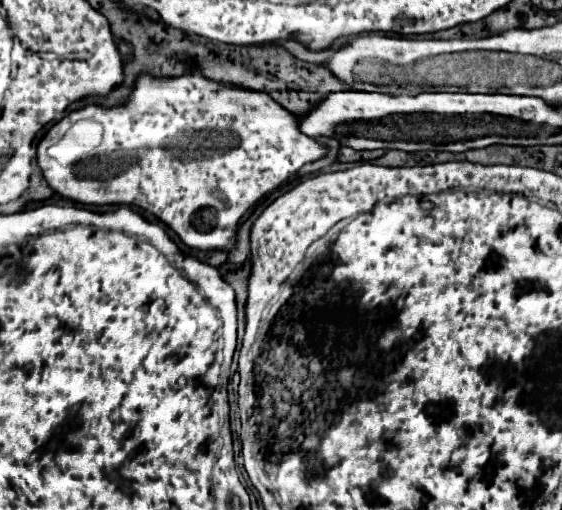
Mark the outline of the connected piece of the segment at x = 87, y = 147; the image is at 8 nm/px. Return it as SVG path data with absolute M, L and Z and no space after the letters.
M187 58L185 66L189 66L193 70L189 70L181 76L153 76L149 70L139 72L137 78L135 78L135 84L133 84L133 92L131 92L129 100L123 102L123 104L117 104L117 106L111 106L111 108L105 108L101 104L87 104L83 108L77 108L77 110L69 112L63 120L59 120L55 126L51 126L47 130L47 134L39 140L39 144L37 144L37 166L41 168L43 178L47 180L49 188L55 194L59 194L67 200L81 202L81 204L93 204L93 206L111 206L111 204L137 206L139 210L149 212L155 218L159 218L163 224L167 224L189 248L207 250L207 252L211 252L211 250L231 252L237 244L235 236L237 236L239 220L243 218L243 214L251 206L255 206L263 196L267 196L269 192L279 188L299 168L303 168L305 164L315 162L319 158L325 158L329 148L325 144L321 144L319 140L305 136L299 128L301 120L295 114L291 114L287 108L283 108L279 102L275 102L267 92L257 92L257 90L249 90L249 88L243 88L243 86L209 80L207 76L201 74L201 70L199 70L199 66L195 64L193 58Z

